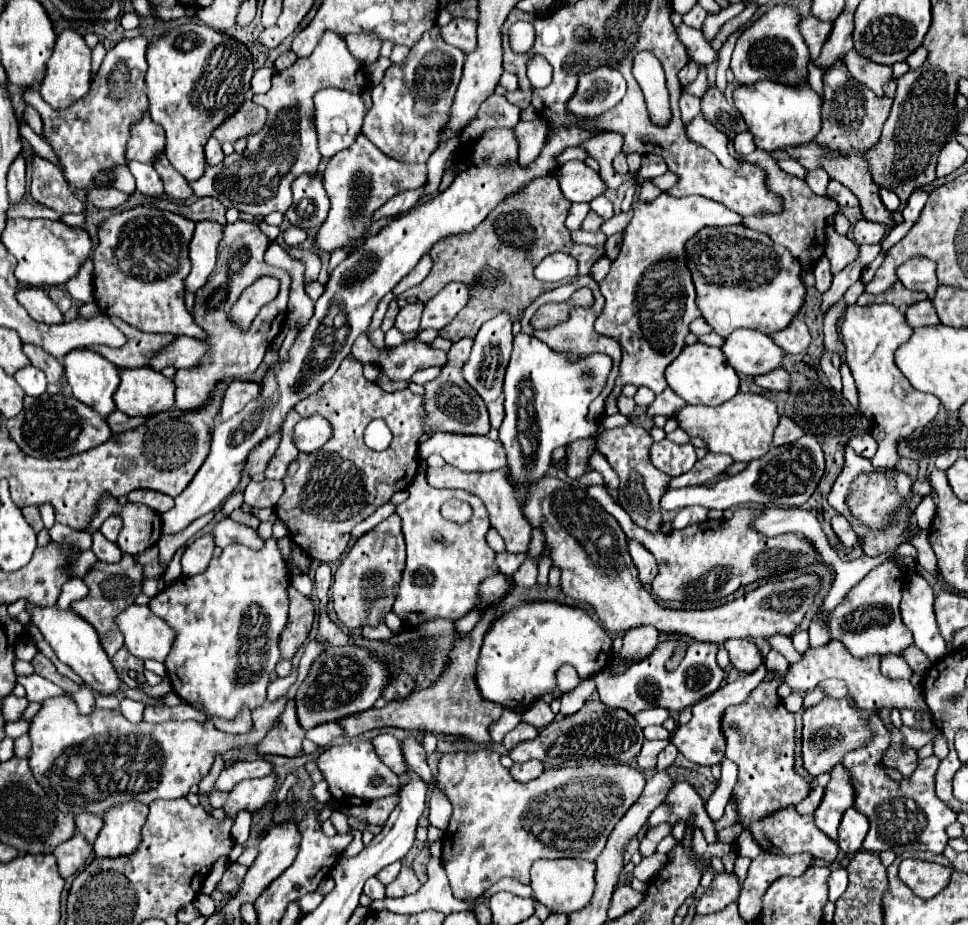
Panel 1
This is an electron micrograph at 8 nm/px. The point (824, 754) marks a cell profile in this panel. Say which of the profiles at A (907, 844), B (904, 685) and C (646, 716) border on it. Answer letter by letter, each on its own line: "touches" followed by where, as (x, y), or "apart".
A: touches (862, 744)
B: touches (856, 706)
C: apart

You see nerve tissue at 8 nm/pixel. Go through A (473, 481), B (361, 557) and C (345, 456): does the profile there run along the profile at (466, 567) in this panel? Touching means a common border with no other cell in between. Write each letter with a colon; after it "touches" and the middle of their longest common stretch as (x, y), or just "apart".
A: touches (464, 491)
B: touches (404, 560)
C: touches (412, 480)

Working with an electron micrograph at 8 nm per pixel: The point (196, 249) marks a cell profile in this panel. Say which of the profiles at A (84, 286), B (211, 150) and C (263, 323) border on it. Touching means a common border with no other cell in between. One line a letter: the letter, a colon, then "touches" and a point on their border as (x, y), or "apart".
A: apart
B: apart
C: touches (215, 261)

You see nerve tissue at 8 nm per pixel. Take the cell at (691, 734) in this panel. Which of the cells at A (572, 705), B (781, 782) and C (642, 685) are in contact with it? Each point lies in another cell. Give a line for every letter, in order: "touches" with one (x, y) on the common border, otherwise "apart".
A: apart
B: touches (734, 707)
C: touches (705, 696)

